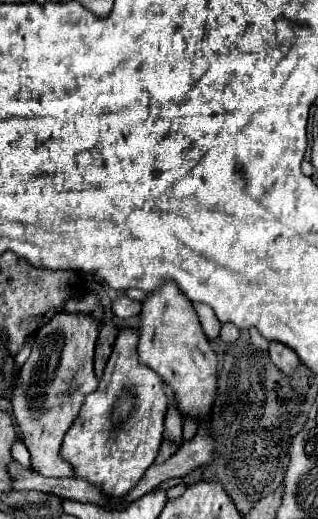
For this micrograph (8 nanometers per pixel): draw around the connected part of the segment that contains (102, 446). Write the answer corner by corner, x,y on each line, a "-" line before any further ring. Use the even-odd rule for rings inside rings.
131,329
119,331
113,353
105,367
105,373
99,381
97,391
87,395
77,419
65,433
61,445
61,457
73,467
75,477
83,477
111,501
121,501
129,495
129,491
141,481
147,467
155,461
159,445
163,441
163,415
167,411
167,397
163,393
163,379
139,363
137,357
137,333
-
125,391
135,391
135,409
131,419
123,423
119,431
111,429
111,411
115,399

